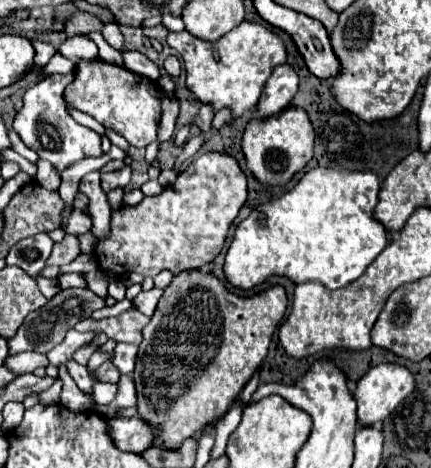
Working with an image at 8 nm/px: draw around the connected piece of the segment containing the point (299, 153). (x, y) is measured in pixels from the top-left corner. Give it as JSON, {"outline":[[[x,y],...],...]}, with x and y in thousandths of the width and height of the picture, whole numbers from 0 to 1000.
{"outline":[[[668,229],[650,246],[608,259],[585,254],[571,267],[561,293],[561,327],[571,335],[571,353],[585,365],[585,374],[617,400],[668,391],[724,340],[724,318],[729,318],[724,263],[715,254],[715,241],[687,229]]]}

